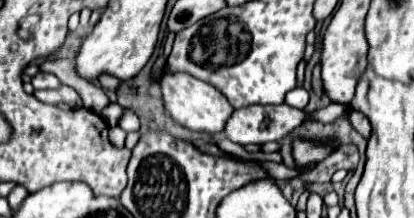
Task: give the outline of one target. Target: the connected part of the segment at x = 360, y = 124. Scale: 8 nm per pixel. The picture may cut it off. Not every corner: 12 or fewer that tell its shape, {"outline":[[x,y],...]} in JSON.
{"outline":[[352,112],[352,126],[368,140],[372,126],[362,112]]}

